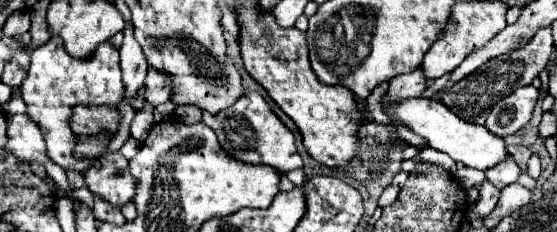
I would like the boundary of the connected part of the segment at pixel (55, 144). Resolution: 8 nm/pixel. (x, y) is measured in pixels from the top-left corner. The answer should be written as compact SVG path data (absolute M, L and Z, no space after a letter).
M50 35L50 39L44 45L30 51L30 69L20 87L22 99L28 105L26 113L30 115L30 119L34 119L38 127L42 127L50 159L54 159L54 163L58 163L62 169L74 169L82 173L96 163L96 159L82 159L82 161L74 159L72 151L74 133L68 125L68 119L72 115L70 109L74 105L118 105L118 101L124 97L118 55L120 55L118 47L106 41L100 43L98 49L94 49L92 57L78 59L68 55L58 35Z

